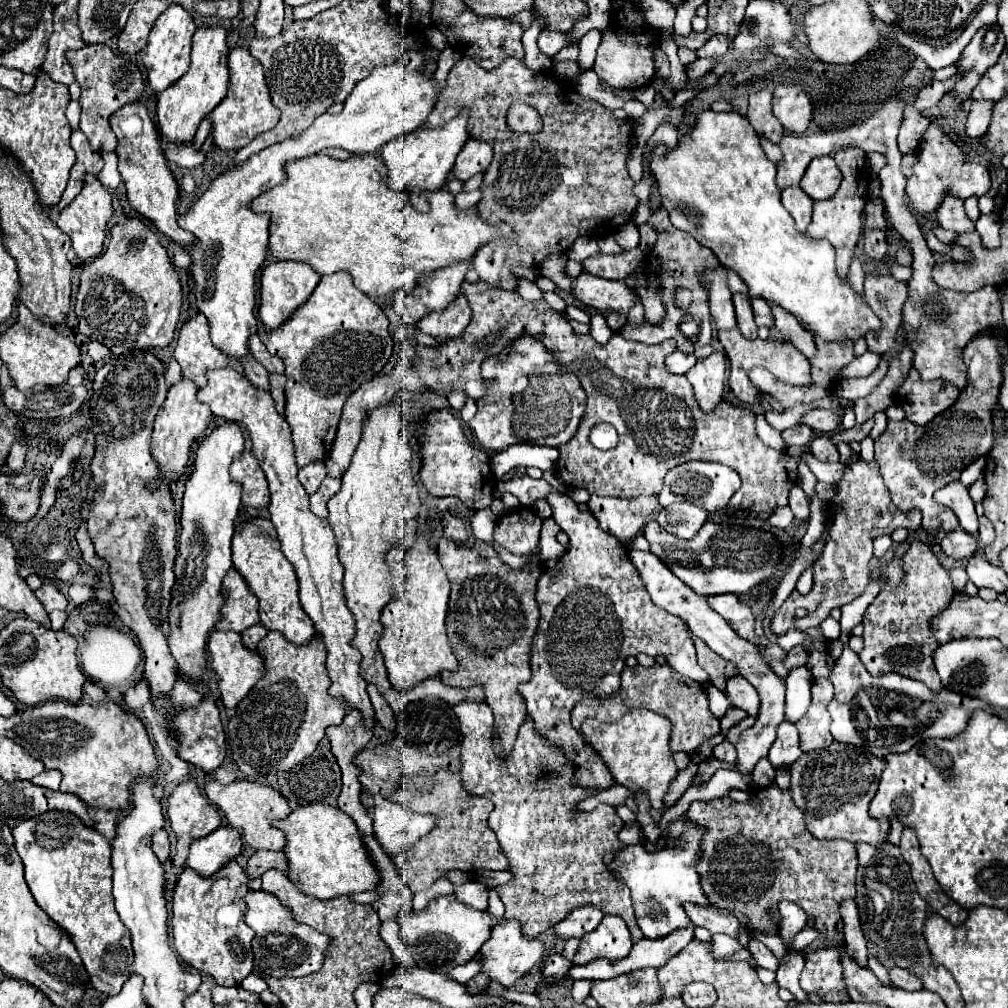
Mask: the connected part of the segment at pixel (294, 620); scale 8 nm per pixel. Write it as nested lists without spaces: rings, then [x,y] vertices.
[[[263,517],[237,521],[233,535],[233,565],[245,577],[251,591],[259,597],[259,617],[267,629],[281,631],[291,643],[307,643],[315,633],[313,621],[299,603],[299,583],[295,569],[285,559],[273,523]]]

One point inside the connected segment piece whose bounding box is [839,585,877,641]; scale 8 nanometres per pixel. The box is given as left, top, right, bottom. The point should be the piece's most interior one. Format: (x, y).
(851, 615)

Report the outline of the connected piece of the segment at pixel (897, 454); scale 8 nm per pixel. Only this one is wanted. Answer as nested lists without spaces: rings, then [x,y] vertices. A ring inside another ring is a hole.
[[[985,329],[981,335],[975,335],[967,343],[963,355],[967,365],[967,385],[953,407],[939,413],[923,427],[907,419],[901,423],[889,421],[885,433],[875,439],[875,461],[879,465],[885,487],[891,493],[893,505],[903,513],[919,509],[923,515],[921,529],[925,533],[947,533],[959,527],[953,511],[945,505],[939,505],[933,499],[933,493],[957,481],[967,465],[987,455],[993,447],[991,409],[997,405],[999,389],[1003,383],[1003,355],[999,351],[1001,339],[997,337],[999,335],[995,331],[989,333],[989,329]]]

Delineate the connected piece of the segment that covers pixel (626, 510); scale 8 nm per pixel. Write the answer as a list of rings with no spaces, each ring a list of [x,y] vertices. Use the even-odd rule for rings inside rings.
[[[591,495],[591,513],[597,517],[601,523],[601,529],[609,531],[615,535],[619,541],[625,539],[625,535],[637,535],[641,533],[641,527],[647,525],[645,519],[633,519],[637,511],[643,515],[649,515],[657,503],[657,499],[645,497],[645,499],[617,499],[617,497],[601,497],[601,495]]]

